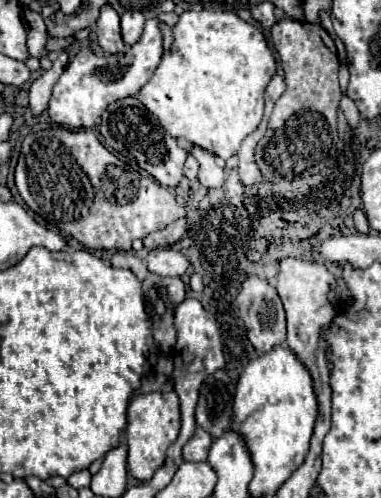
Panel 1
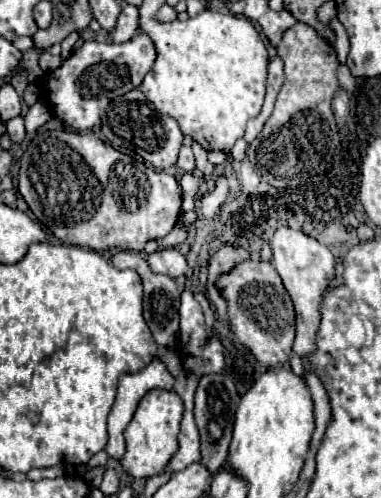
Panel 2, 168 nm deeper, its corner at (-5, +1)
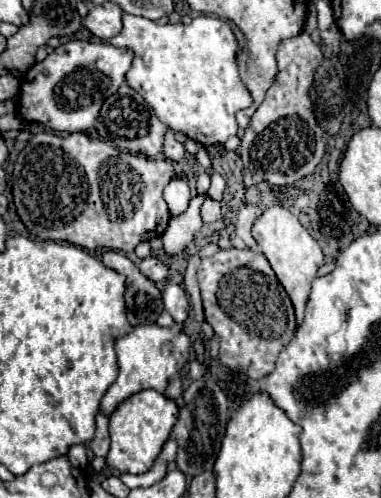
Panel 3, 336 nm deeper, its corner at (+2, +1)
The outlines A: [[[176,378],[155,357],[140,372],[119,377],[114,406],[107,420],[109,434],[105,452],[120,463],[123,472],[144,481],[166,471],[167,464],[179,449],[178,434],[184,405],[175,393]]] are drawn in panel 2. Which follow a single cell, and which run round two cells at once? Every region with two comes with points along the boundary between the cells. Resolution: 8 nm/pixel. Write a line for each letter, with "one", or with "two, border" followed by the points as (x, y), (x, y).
A: two, border (173, 390), (153, 388), (138, 402), (132, 417), (123, 431), (125, 450), (120, 463)

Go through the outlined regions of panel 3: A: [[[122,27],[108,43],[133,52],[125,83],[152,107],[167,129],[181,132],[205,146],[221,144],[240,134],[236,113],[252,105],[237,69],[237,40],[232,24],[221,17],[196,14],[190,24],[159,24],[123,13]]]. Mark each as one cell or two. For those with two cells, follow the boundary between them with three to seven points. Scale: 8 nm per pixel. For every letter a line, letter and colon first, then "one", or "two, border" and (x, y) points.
A: one

